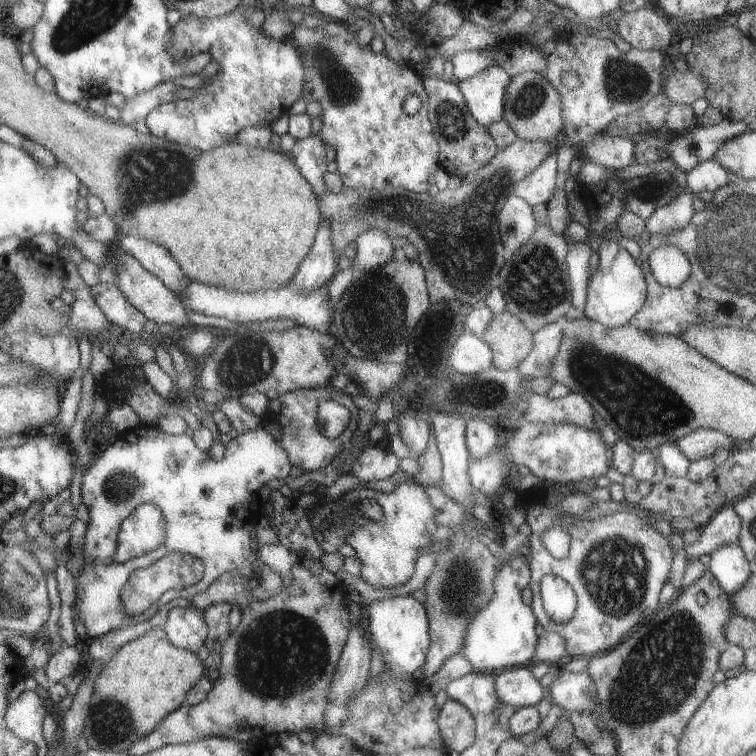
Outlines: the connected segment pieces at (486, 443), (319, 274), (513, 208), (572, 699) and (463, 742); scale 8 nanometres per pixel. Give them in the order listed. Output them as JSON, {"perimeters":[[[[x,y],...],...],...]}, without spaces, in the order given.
{"perimeters":[[[[469,418],[465,422],[464,437],[468,460],[481,460],[497,444],[500,431],[484,419]]],[[[323,220],[317,227],[309,252],[297,265],[297,270],[293,272],[288,284],[303,290],[313,290],[317,286],[323,286],[337,269],[333,254],[329,227]]],[[[513,194],[507,196],[499,207],[497,232],[505,258],[523,246],[523,242],[527,242],[533,234],[538,223],[533,219],[532,212],[532,206]]],[[[559,669],[554,680],[544,688],[543,694],[548,692],[550,704],[559,706],[568,713],[593,711],[598,703],[595,687],[588,673],[579,671],[575,673]]],[[[446,699],[438,710],[437,732],[445,748],[460,753],[474,741],[474,722],[465,706]]]]}

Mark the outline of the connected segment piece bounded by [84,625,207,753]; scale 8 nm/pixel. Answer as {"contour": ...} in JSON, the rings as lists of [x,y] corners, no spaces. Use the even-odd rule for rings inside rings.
{"contour":[[[165,625],[122,646],[115,658],[103,668],[103,674],[95,682],[89,714],[85,722],[84,736],[92,748],[101,751],[128,752],[129,748],[149,736],[172,712],[184,706],[188,692],[206,675],[207,668],[196,652],[173,644],[167,636]]]}

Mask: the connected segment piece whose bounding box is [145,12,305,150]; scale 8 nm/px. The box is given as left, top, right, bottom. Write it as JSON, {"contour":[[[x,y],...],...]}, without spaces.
{"contour":[[[239,12],[218,17],[182,17],[173,27],[172,44],[181,58],[192,53],[209,53],[219,64],[213,78],[188,100],[177,99],[158,106],[145,118],[155,136],[211,150],[231,140],[240,128],[269,127],[295,100],[301,98],[305,70],[299,50],[288,38],[267,38],[259,28],[247,26]]]}

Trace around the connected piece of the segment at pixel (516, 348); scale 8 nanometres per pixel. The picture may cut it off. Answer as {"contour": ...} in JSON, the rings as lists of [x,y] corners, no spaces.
{"contour":[[[505,310],[492,318],[481,336],[490,348],[492,366],[502,371],[515,368],[532,348],[532,333]]]}

